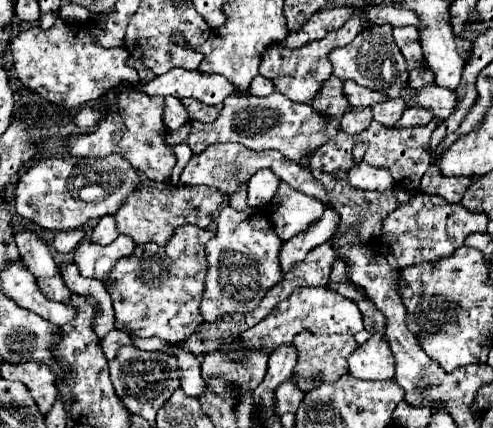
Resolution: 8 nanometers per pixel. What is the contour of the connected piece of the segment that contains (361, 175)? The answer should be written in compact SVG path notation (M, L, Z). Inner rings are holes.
M368 163L354 165L348 173L348 183L358 189L368 189L368 191L384 191L392 189L392 177L386 169L374 169Z

